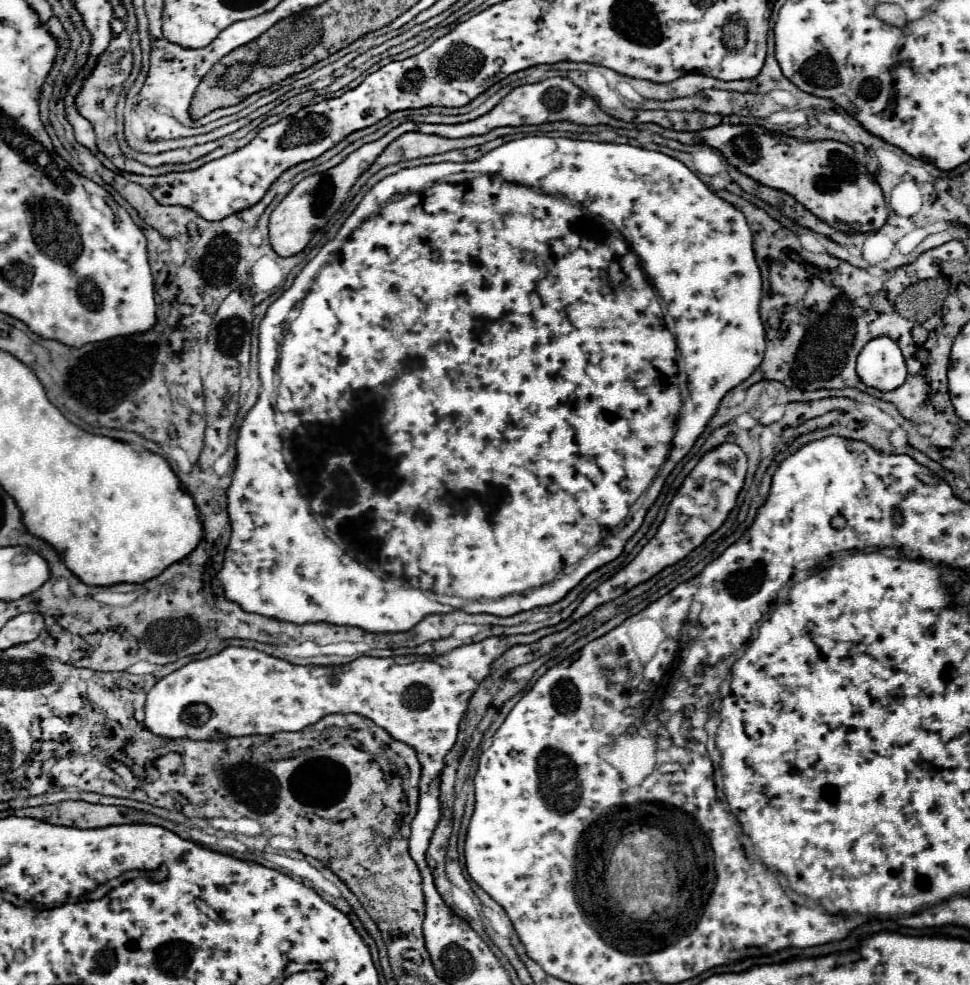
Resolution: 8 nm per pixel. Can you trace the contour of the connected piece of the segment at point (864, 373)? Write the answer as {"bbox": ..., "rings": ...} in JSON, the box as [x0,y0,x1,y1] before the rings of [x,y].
{"bbox":[857,338,907,392],"rings":[[[873,338],[857,358],[857,374],[865,386],[881,392],[903,386],[907,368],[899,346],[891,338]]]}

